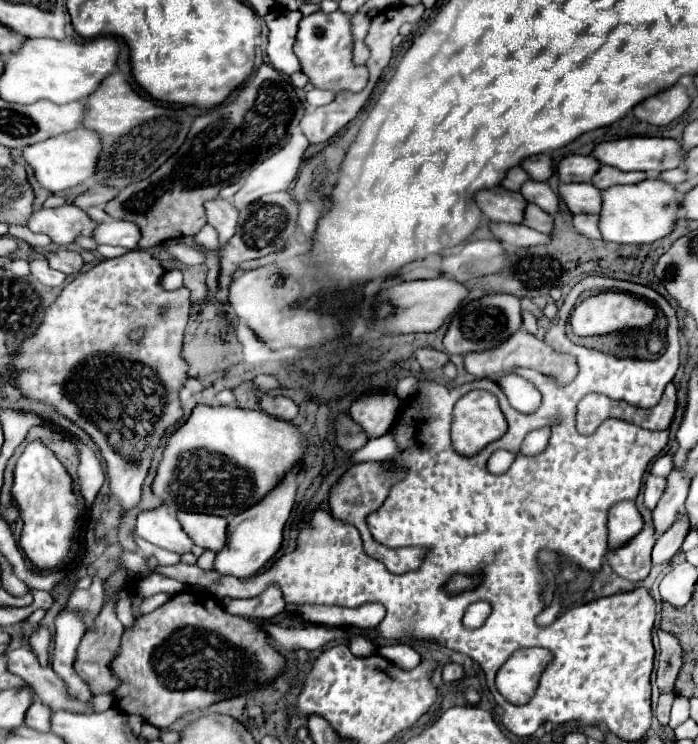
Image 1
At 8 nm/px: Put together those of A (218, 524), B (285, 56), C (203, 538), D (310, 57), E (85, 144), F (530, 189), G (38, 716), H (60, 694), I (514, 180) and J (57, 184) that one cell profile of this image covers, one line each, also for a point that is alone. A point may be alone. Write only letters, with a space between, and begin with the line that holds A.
A C
B
D
E J
F
G
H
I

